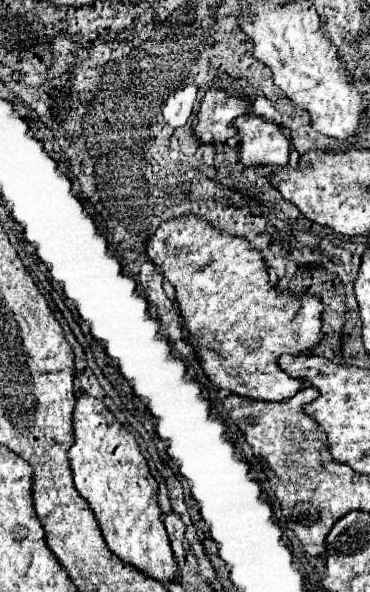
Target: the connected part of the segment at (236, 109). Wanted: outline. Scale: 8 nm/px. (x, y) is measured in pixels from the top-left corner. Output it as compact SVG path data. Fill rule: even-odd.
M211 88L207 90L201 102L195 136L201 142L209 142L209 144L225 142L237 134L237 130L233 130L235 118L239 118L249 110L251 110L249 100L235 98L235 96L229 96L225 90Z

